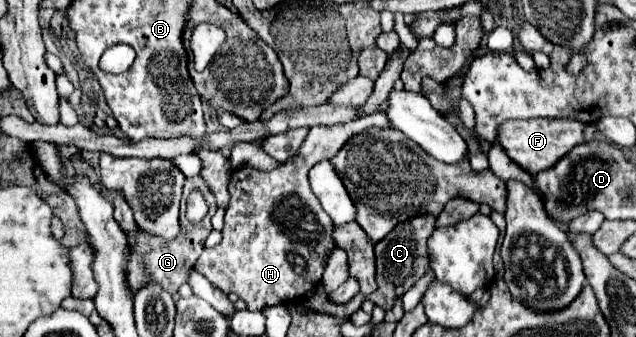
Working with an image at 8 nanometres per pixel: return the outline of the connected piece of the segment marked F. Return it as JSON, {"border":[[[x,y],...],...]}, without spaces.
{"border":[[[530,119],[530,121],[506,121],[498,127],[498,145],[506,151],[506,155],[520,165],[524,171],[536,175],[540,171],[550,169],[556,165],[560,157],[572,151],[578,143],[584,141],[582,137],[584,123],[580,121],[564,121],[564,119]]]}

